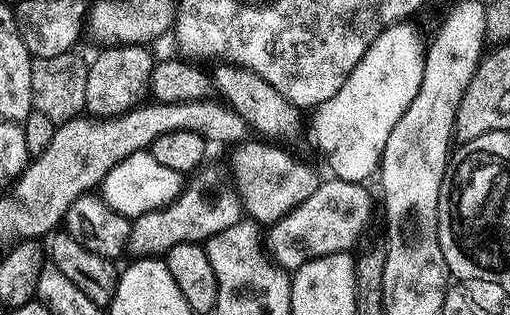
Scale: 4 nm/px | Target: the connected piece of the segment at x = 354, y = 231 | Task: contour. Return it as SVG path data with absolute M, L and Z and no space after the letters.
M333 177L332 182L321 181L314 196L302 200L282 220L271 223L266 230L266 250L271 261L285 272L295 272L297 268L312 258L351 251L360 236L372 208L368 199L368 186L358 182L343 182Z

